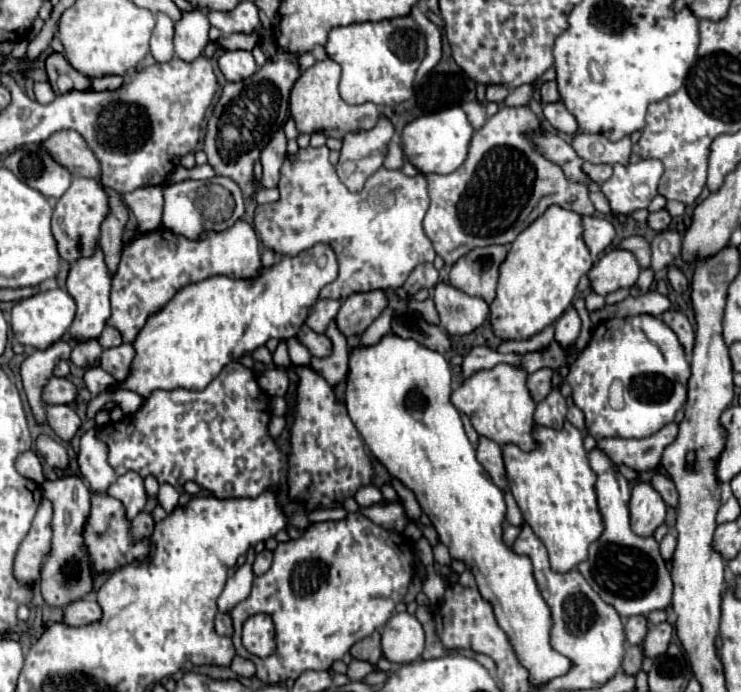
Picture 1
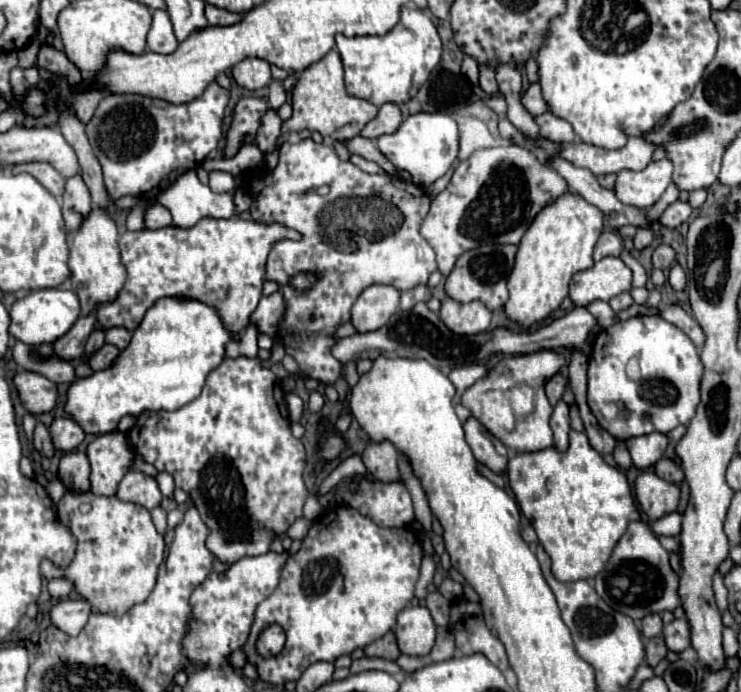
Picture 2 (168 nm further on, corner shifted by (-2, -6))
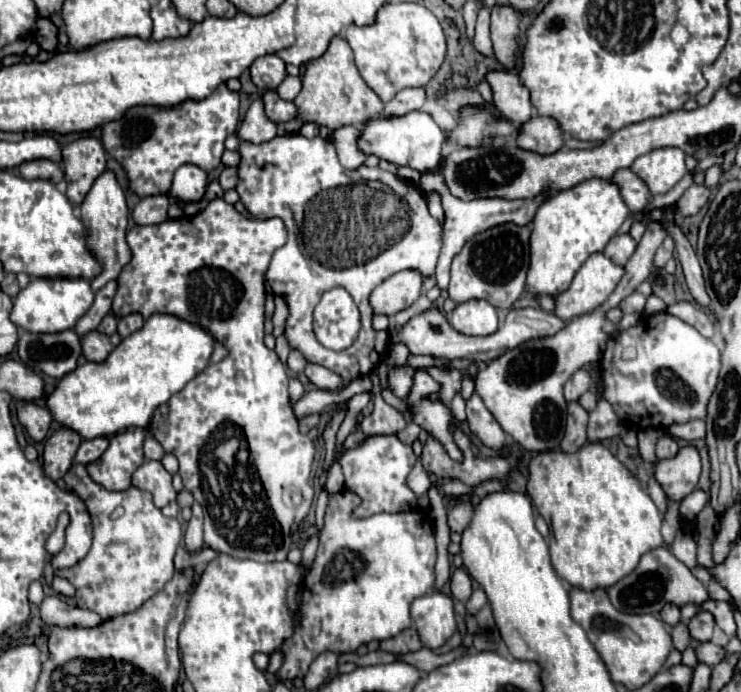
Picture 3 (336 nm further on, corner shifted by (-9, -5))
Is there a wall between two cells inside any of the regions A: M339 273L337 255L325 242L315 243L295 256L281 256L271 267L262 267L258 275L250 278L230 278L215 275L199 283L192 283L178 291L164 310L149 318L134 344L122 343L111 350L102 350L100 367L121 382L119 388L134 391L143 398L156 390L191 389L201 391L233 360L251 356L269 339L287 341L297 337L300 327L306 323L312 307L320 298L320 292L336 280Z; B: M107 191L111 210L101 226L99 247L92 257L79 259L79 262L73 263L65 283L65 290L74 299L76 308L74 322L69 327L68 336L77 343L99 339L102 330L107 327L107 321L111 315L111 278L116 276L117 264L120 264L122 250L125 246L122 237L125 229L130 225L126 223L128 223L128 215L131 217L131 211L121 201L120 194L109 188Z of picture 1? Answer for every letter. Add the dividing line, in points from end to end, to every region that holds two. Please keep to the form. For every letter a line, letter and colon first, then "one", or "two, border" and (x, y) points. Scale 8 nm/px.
A: two, border (133, 344), (135, 355), (131, 361), (130, 373), (122, 382)
B: two, border (99, 246), (103, 254), (105, 266), (111, 277)

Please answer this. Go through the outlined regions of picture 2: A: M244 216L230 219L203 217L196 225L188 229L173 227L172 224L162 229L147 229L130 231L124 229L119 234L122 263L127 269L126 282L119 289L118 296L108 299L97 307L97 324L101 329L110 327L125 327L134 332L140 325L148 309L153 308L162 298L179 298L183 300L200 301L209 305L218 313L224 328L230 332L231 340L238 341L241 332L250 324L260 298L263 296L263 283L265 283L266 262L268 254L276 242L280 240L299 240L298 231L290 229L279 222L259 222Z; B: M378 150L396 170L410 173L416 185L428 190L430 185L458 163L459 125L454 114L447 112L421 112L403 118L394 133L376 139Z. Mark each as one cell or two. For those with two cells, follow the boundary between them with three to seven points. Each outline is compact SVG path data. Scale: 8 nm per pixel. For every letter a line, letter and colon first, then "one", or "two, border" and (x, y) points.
A: one
B: one

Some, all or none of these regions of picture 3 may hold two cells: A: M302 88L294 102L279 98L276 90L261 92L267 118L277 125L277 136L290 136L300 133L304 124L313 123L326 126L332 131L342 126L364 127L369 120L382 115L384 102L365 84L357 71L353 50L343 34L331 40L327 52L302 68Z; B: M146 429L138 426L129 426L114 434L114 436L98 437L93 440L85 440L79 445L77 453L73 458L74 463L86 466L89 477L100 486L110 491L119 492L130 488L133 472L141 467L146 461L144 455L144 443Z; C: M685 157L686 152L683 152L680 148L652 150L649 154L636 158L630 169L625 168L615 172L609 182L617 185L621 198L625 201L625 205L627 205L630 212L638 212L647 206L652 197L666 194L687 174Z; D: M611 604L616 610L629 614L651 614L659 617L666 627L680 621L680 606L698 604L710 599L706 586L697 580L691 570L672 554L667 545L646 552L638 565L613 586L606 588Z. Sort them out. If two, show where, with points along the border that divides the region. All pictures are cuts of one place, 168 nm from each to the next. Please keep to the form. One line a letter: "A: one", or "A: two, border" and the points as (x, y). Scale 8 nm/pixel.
A: two, border (294, 102), (296, 113), (287, 121), (277, 125)
B: two, border (109, 438), (108, 445), (101, 455), (86, 466)
C: two, border (629, 169), (645, 184), (652, 196)
D: two, border (679, 607), (675, 603), (668, 603), (657, 614), (658, 616)

